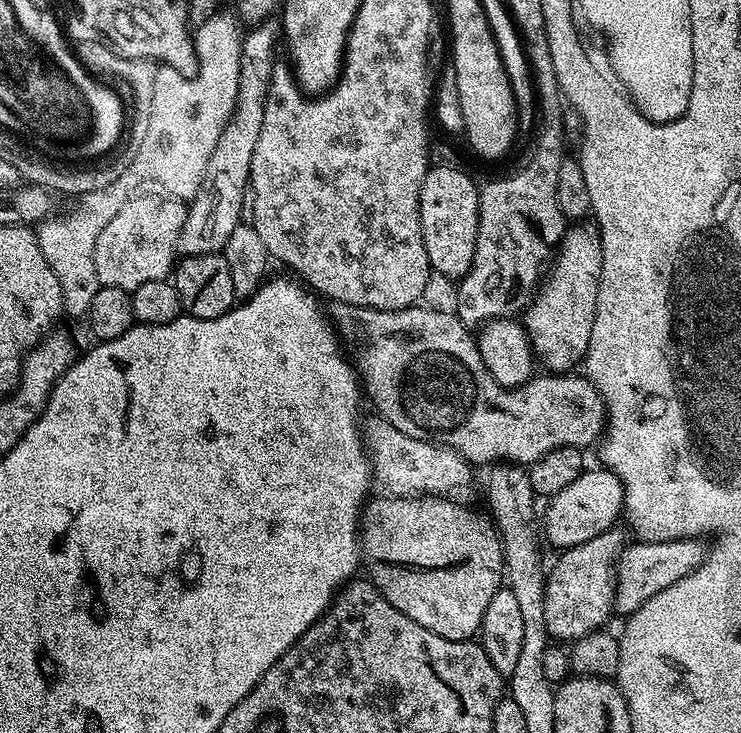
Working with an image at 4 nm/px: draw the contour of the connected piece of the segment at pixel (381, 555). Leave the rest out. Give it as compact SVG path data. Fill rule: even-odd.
M383 494L375 500L375 498L367 501L366 507L362 512L362 523L360 525L360 546L363 555L366 557L366 568L368 564L367 579L374 585L379 592L384 595L386 602L390 602L390 606L394 606L398 610L402 610L402 614L406 614L406 618L410 618L414 622L418 622L418 626L426 626L426 630L430 630L434 634L438 634L447 640L471 640L479 633L480 623L484 620L486 614L486 606L490 606L490 598L494 598L494 594L502 586L502 577L505 575L504 570L504 545L498 535L498 532L491 523L488 524L480 516L475 516L452 498L443 496L425 496L420 499L409 498L407 496L393 496L391 494Z

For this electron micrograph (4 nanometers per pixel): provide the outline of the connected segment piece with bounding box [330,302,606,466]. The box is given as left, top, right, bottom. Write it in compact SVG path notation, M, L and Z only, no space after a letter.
M333 303L330 308L330 319L343 343L353 344L356 347L356 360L354 356L354 367L362 381L366 394L372 398L372 404L377 408L379 415L390 422L402 434L410 434L410 438L419 440L429 440L432 444L444 444L447 448L452 448L456 452L468 459L468 463L473 466L490 466L495 462L511 462L521 466L530 466L538 458L550 454L550 450L555 448L578 448L587 449L587 444L595 445L603 437L606 431L606 409L604 398L600 391L593 386L587 375L572 376L576 374L544 374L548 376L535 375L527 384L519 388L501 388L500 383L486 370L486 362L482 362L480 345L477 337L470 333L469 325L460 321L460 317L455 311L443 312L440 308L424 308L425 306L413 306L403 308L397 312L383 312L377 308L359 308L353 304Z

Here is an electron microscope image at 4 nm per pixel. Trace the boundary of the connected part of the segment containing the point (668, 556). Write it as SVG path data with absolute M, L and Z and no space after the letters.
M703 539L690 540L649 540L635 542L621 552L616 569L616 599L614 608L624 618L637 612L642 605L650 602L654 594L662 594L670 586L674 586L686 574L690 574L706 558L706 544Z

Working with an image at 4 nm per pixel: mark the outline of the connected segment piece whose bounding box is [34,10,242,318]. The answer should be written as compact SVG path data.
M227 10L216 12L206 19L200 28L195 29L194 43L198 66L192 76L178 74L178 70L167 66L157 67L154 74L154 96L151 103L149 136L143 139L142 148L138 150L129 169L121 177L110 183L108 188L94 190L81 195L76 205L65 216L59 214L35 225L36 241L42 250L42 258L50 262L50 270L54 270L54 278L58 278L58 286L62 286L64 295L64 312L67 315L87 317L90 302L94 302L94 294L102 287L98 278L98 270L94 270L94 242L98 242L98 234L106 230L106 222L122 210L122 206L133 194L148 190L156 183L161 193L173 196L176 200L191 202L198 194L206 174L206 162L210 154L214 154L214 146L218 146L218 138L224 127L234 114L238 102L238 70L240 69L240 42L242 24L235 15Z

